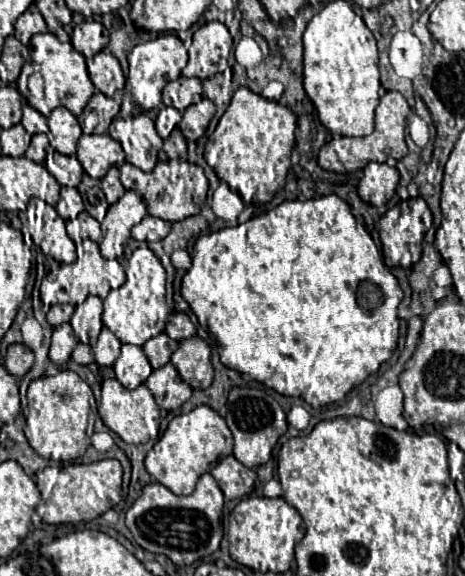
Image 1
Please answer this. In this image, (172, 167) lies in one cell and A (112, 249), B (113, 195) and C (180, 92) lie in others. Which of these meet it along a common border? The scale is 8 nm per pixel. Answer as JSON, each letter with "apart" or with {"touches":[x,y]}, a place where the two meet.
{"A":{"touches":[139,198]},"B":{"touches":[120,178]},"C":"apart"}

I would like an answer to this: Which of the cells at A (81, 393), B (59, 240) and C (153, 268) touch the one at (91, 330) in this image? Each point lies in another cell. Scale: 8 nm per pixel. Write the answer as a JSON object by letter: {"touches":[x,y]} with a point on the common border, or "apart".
{"A":"apart","B":"apart","C":{"touches":[101,313]}}

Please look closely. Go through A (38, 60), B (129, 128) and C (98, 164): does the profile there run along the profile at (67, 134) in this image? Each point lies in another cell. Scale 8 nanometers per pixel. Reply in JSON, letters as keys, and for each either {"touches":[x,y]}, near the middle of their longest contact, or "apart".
{"A":{"touches":[67,110]},"B":"apart","C":{"touches":[77,143]}}

